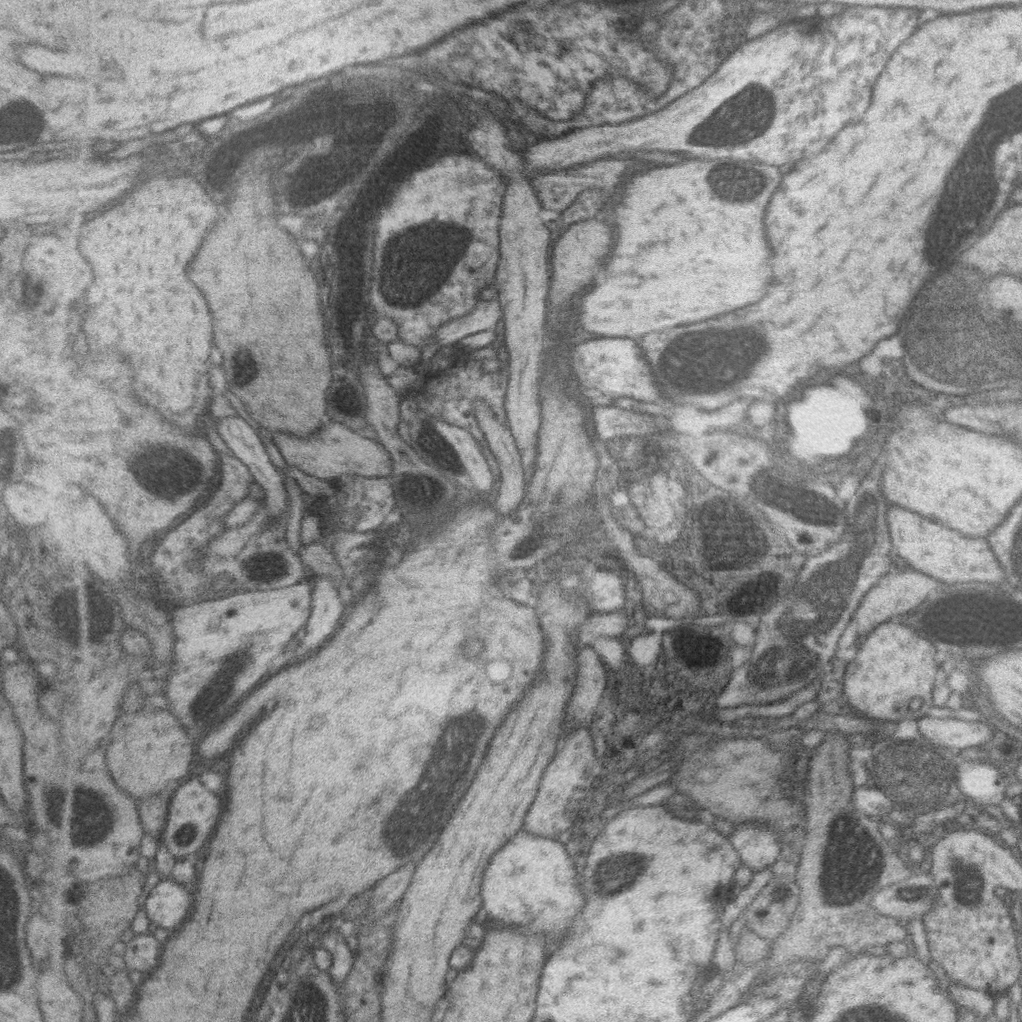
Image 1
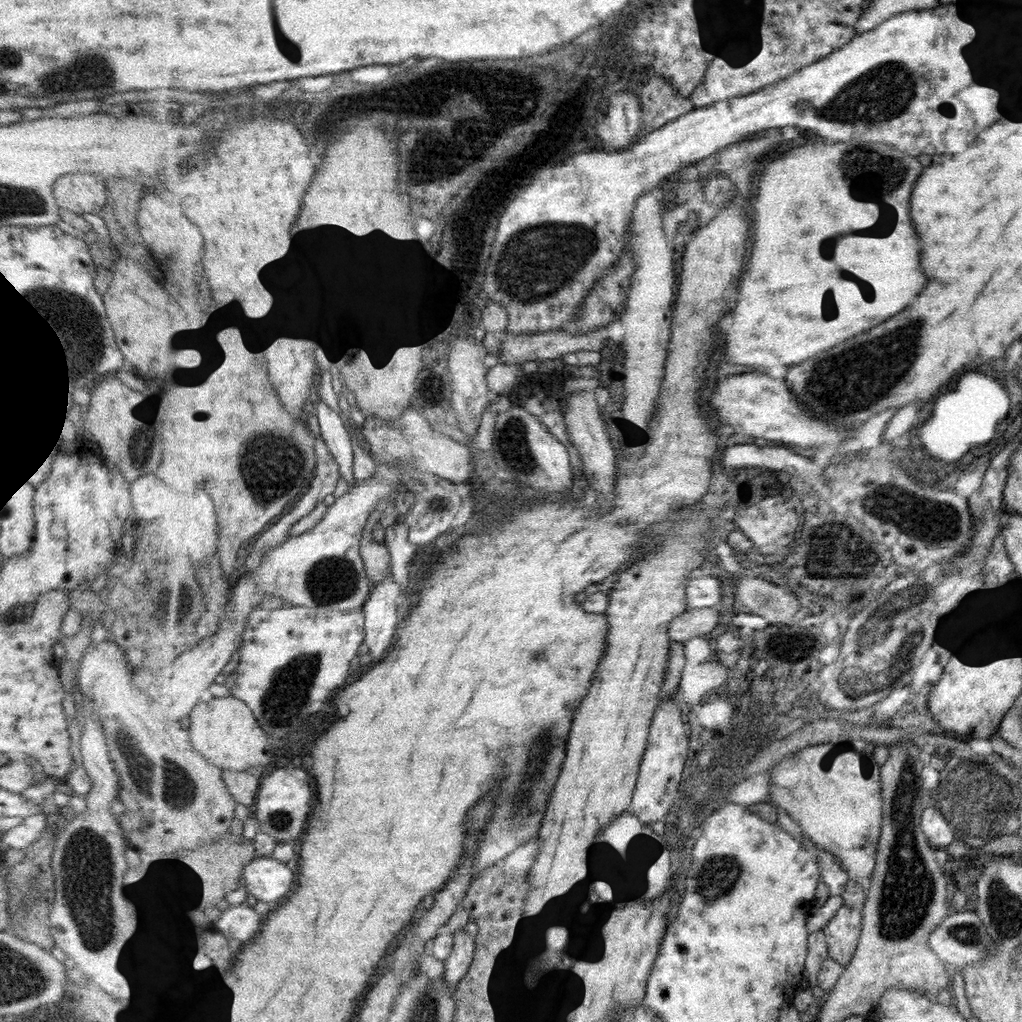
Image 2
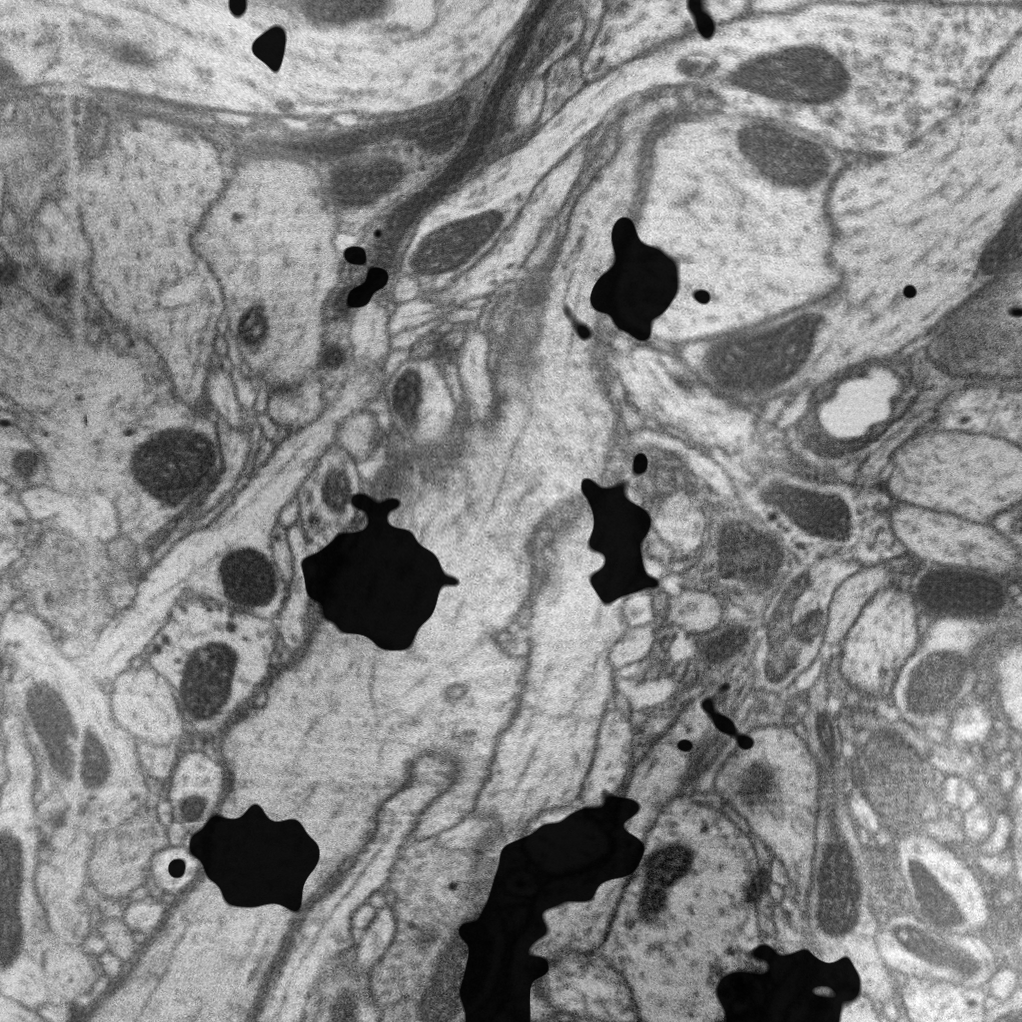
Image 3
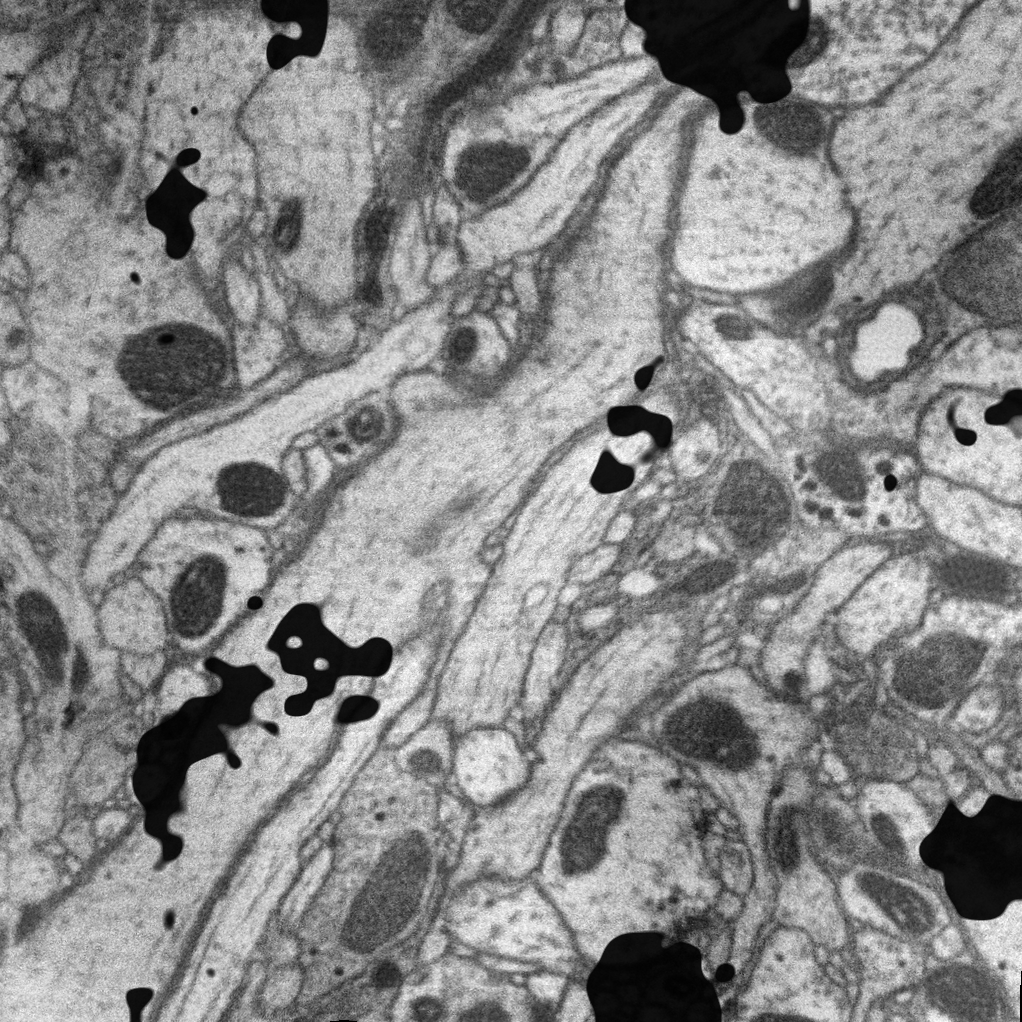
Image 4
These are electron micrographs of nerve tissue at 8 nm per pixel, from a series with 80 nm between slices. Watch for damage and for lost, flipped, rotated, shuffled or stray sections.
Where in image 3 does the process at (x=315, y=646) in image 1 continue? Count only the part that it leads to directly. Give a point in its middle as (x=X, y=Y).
(x=293, y=626)

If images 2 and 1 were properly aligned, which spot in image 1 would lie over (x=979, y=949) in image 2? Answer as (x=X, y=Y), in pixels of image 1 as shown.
(x=940, y=907)

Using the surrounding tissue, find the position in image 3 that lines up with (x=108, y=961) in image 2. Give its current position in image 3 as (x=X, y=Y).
(x=21, y=976)

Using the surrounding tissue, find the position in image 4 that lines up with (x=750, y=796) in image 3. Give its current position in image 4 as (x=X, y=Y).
(x=690, y=738)

